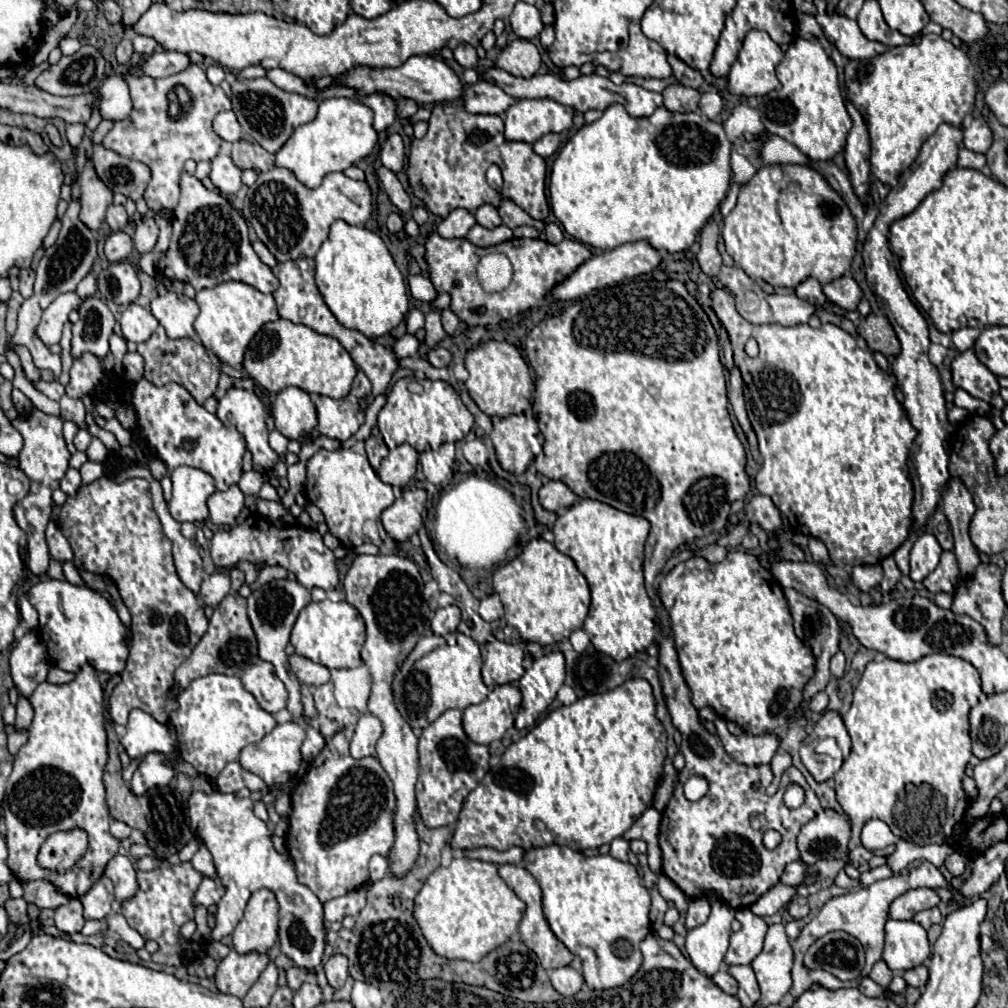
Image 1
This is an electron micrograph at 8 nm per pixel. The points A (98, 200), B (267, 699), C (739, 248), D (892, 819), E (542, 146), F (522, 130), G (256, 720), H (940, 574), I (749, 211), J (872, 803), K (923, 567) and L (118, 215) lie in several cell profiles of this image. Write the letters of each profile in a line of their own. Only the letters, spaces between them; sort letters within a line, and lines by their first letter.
A
B
C I
D J
E
F
G
H
K
L

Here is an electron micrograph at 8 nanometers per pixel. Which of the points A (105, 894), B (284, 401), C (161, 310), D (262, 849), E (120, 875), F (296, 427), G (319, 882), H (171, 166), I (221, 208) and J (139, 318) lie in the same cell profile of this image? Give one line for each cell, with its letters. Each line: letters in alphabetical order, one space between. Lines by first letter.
A
B F
C
D
E
G
H
I
J

